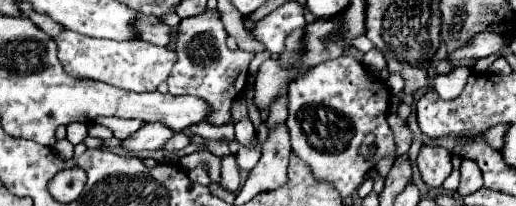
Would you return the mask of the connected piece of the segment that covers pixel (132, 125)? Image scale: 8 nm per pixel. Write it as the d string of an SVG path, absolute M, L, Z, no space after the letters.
M97 117L93 119L93 123L109 127L117 139L125 139L143 127L143 121L139 119L121 119L121 117Z

